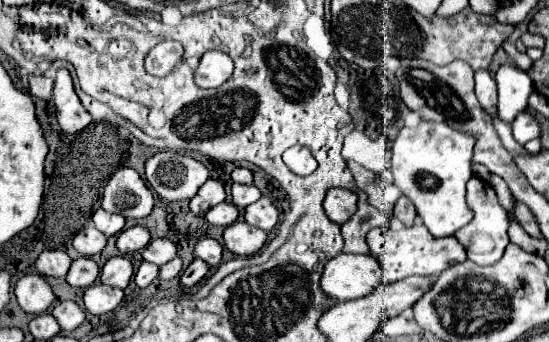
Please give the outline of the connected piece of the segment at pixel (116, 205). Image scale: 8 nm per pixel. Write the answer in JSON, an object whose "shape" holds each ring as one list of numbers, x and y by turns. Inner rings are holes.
{"shape":[[121,168,111,176,109,184,105,186,101,208,111,214,123,214,125,218,145,218,153,208,153,194,133,168]]}

